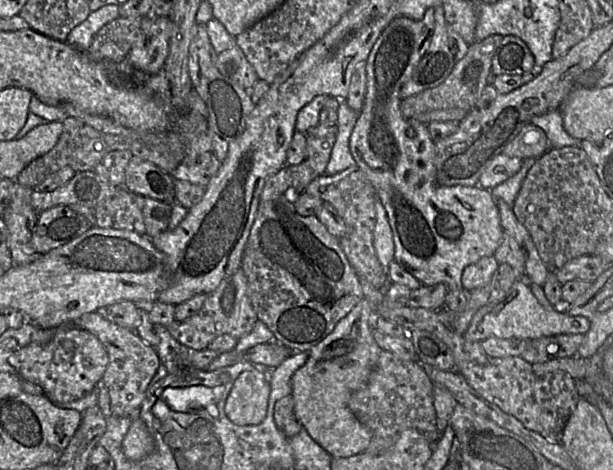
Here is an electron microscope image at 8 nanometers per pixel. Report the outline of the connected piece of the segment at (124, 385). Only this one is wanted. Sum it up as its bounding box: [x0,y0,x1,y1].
[71,312,161,417]

